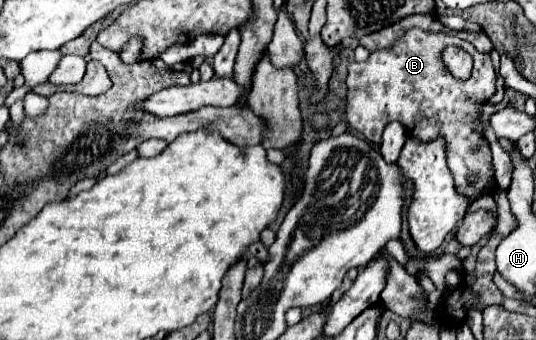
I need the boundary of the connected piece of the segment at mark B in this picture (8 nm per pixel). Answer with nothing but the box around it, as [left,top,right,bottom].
[345,28,497,200]

